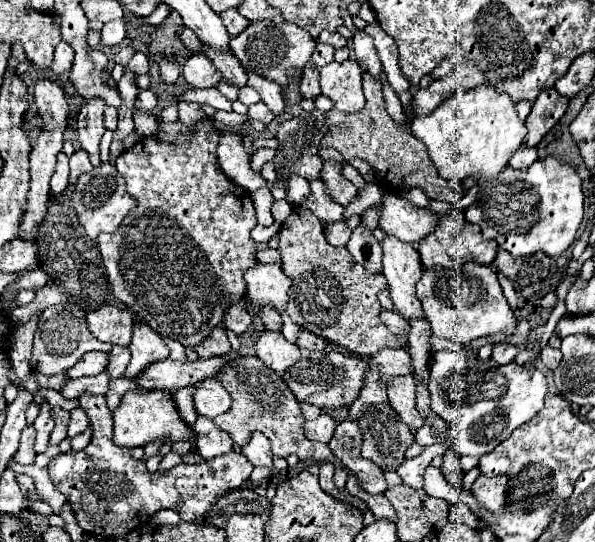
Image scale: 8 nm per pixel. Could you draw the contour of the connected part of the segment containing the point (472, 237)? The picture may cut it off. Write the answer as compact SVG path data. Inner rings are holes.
M450 210L440 218L436 232L428 234L420 242L418 252L420 252L424 268L436 268L436 266L454 268L454 266L460 266L460 264L466 264L466 262L478 262L478 264L490 266L496 258L498 244L494 244L494 240L486 240L482 236L478 224L470 224L462 210Z

